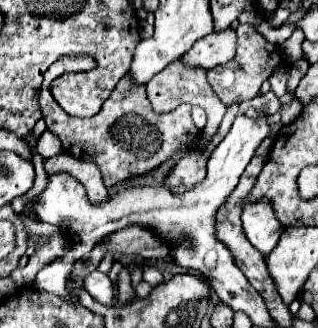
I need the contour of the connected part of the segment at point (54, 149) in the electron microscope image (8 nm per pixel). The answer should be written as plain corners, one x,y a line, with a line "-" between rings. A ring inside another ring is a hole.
48,129
39,137
34,148
42,158
50,158
50,156
58,155
63,151
60,140

